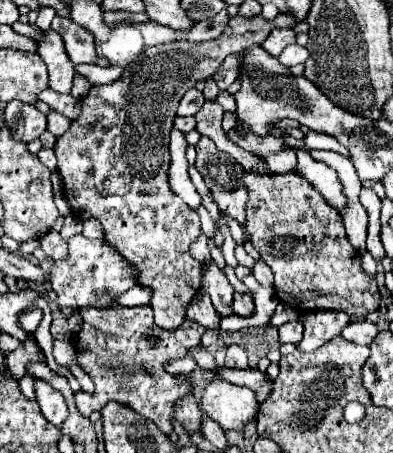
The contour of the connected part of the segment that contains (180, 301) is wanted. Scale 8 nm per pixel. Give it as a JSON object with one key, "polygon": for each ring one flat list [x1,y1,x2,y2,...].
{"polygon":[[234,16,230,18,224,34,216,40,174,40,146,48,138,60,126,66,122,78,112,84,90,88,90,92,80,100,80,116,72,122,68,132,58,138,54,146,58,158,58,174,62,178,64,194,74,218,88,220,92,216,100,220,100,224,104,226,106,242,114,246,136,268,136,282,152,290,150,306,154,310,154,322,164,330,178,328,186,320,186,306,200,290,204,268,190,256,190,244,202,234,200,216,168,188,168,136,176,118,178,102,186,90,210,78,226,56,238,54,252,44,262,44,270,34,268,30,272,28,282,26,274,26,274,22,264,20,264,16]]}

